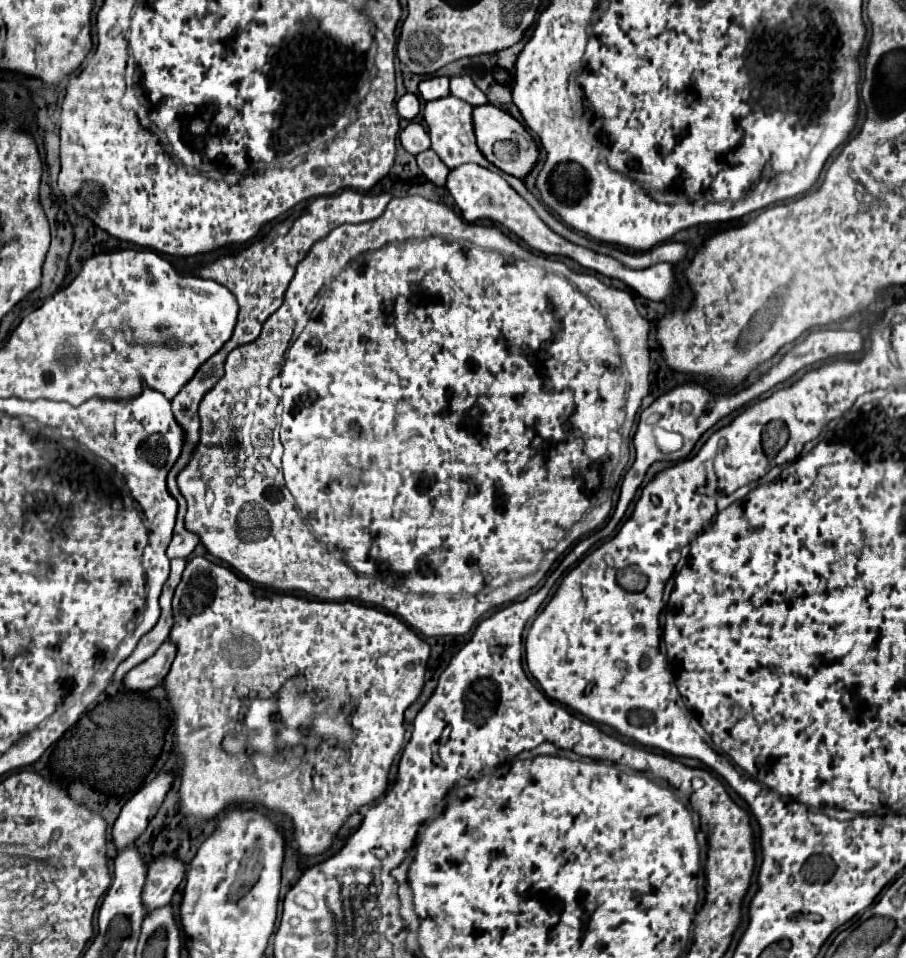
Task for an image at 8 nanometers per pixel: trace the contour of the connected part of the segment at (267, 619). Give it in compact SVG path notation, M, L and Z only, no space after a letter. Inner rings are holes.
M194 557L186 563L182 581L174 591L172 615L174 625L170 631L170 641L176 643L176 659L162 685L172 713L172 753L176 755L176 765L180 769L180 827L198 829L232 803L253 805L255 801L255 804L264 805L270 811L288 815L292 819L294 840L300 855L326 853L334 845L344 821L354 811L380 799L386 793L394 757L404 747L404 711L418 699L424 687L430 645L420 639L406 623L396 619L396 615L382 609L366 607L354 601L316 601L290 593L276 593L272 589L256 587L250 581L244 581L232 569L216 565L206 557ZM292 675L304 675L306 689L314 689L320 699L330 695L332 707L336 709L340 709L352 695L354 711L350 723L356 727L358 739L346 759L340 749L334 747L334 743L322 741L317 747L317 744L312 745L314 742L307 742L294 746L283 753L282 762L278 763L279 768L276 769L276 781L256 781L254 767L246 755L232 757L226 755L220 747L220 741L226 735L244 731L240 723L230 721L230 717L240 719L244 713L242 703L234 695L236 687L246 697L274 697L280 685ZM299 746L306 747L302 761L297 758L287 760L284 757L284 754L300 757L300 753L294 752Z

